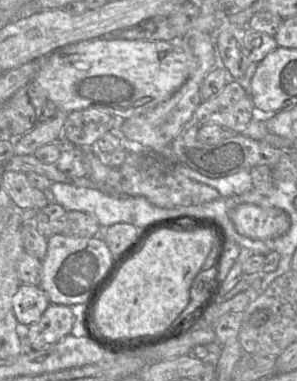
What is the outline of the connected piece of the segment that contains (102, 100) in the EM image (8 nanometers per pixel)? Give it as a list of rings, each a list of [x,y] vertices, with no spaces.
[[[100,37],[66,45],[42,60],[35,79],[48,100],[70,113],[96,108],[128,119],[169,99],[198,68],[185,40],[155,41]]]

